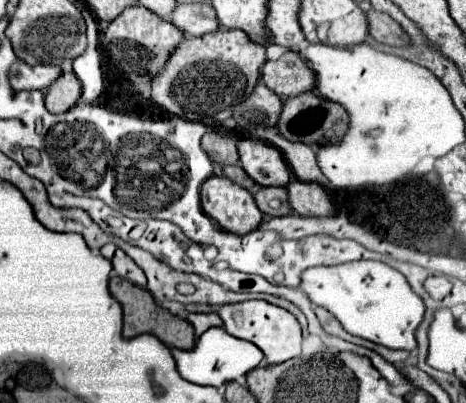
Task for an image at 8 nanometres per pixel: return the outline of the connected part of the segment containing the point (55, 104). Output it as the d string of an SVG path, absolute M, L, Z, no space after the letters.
M63 73L57 77L49 91L45 91L45 107L49 113L65 113L69 111L81 95L81 83L73 73Z

